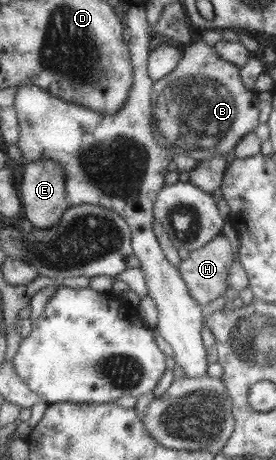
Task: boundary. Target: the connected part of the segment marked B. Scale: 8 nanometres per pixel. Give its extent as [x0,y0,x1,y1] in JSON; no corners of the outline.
[153,40,259,161]

